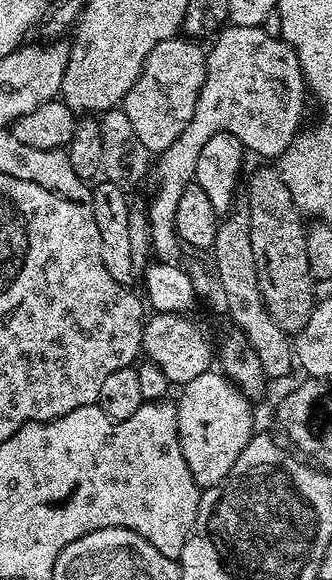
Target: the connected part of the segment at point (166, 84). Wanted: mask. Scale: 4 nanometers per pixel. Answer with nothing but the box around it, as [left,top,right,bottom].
[123,35,207,155]

